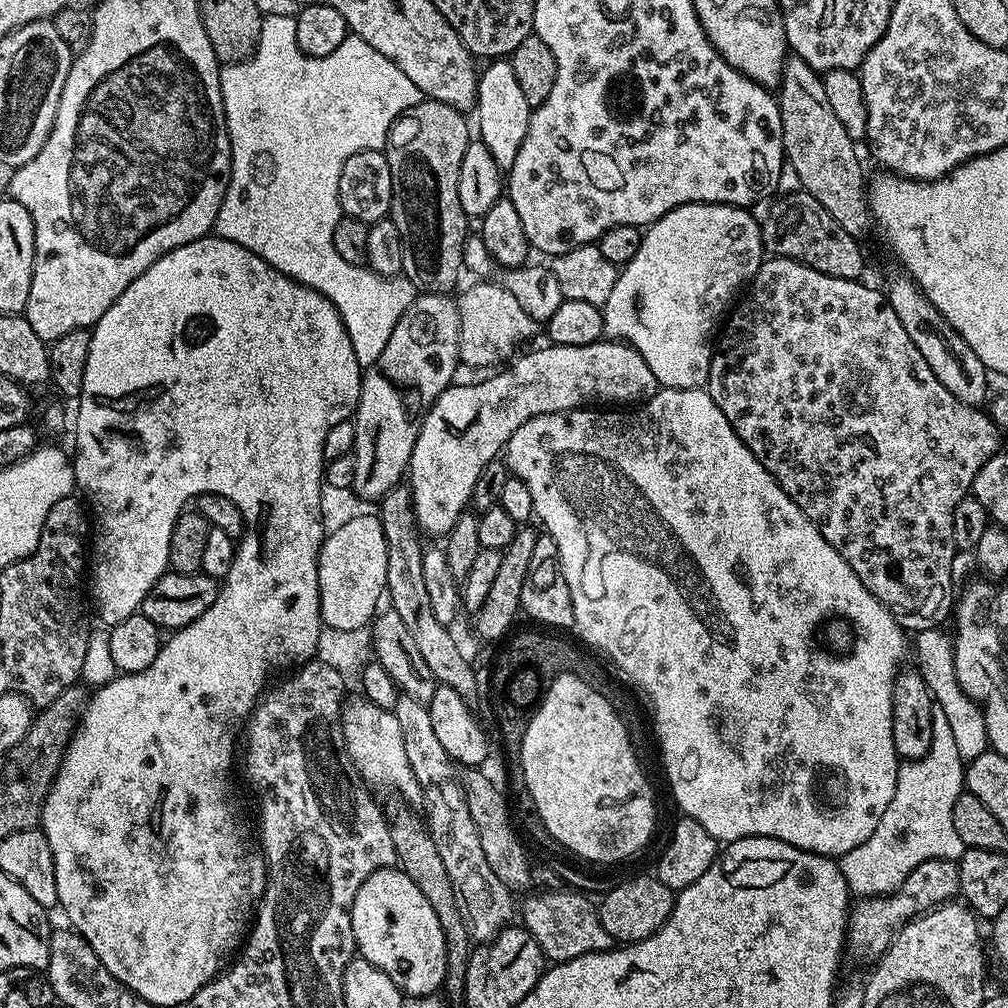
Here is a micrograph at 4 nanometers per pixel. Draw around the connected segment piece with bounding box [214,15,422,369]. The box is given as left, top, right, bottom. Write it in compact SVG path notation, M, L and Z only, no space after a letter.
M281 15L261 19L260 37L251 56L221 67L220 93L232 151L232 173L218 210L215 235L246 246L274 270L324 295L338 310L361 369L369 368L386 350L398 318L416 301L418 290L402 274L379 276L367 266L350 266L334 250L334 230L342 219L338 178L342 178L342 166L346 166L350 154L383 149L390 126L410 106L420 103L422 93L390 58L351 34L338 50L325 56L308 56L296 41L295 16Z

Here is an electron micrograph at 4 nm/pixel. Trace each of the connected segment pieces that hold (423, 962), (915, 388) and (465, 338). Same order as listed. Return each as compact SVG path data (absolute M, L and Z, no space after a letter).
M399 867L380 868L358 886L352 907L357 953L378 966L405 997L439 993L446 978L446 938L430 902Z
M773 256L765 259L719 333L718 343L712 353L706 391L710 398L714 398L718 410L726 414L730 426L738 438L742 438L754 458L762 462L778 486L782 486L784 493L800 507L802 514L814 522L822 538L826 538L826 542L830 542L830 546L834 546L834 550L846 558L850 570L858 574L862 586L866 586L866 590L870 590L870 594L882 602L884 609L900 623L905 633L915 634L940 628L943 620L953 615L952 563L958 555L954 542L954 506L958 506L958 502L971 493L978 470L991 456L996 455L1001 447L1002 433L987 411L958 402L958 398L954 398L954 394L950 394L950 390L946 390L938 378L934 378L934 370L926 366L926 358L922 358L922 354L918 354L918 346L910 342L910 334L906 334L902 322L898 322L898 314L894 314L887 295L881 289L879 292L860 283L864 282L822 274L790 258Z
M472 282L472 285L458 296L458 307L460 309L460 329L458 330L458 350L460 351L460 364L469 364L472 368L488 368L491 364L503 365L511 361L517 355L519 344L524 344L538 328L538 322L518 306L518 298L514 298L512 288L503 288L496 282Z

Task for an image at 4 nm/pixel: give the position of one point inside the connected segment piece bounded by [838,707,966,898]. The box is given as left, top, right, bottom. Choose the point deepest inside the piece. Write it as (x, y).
(918, 825)

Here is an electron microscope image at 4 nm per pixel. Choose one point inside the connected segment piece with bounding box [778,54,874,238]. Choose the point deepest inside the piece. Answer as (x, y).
(815, 143)

